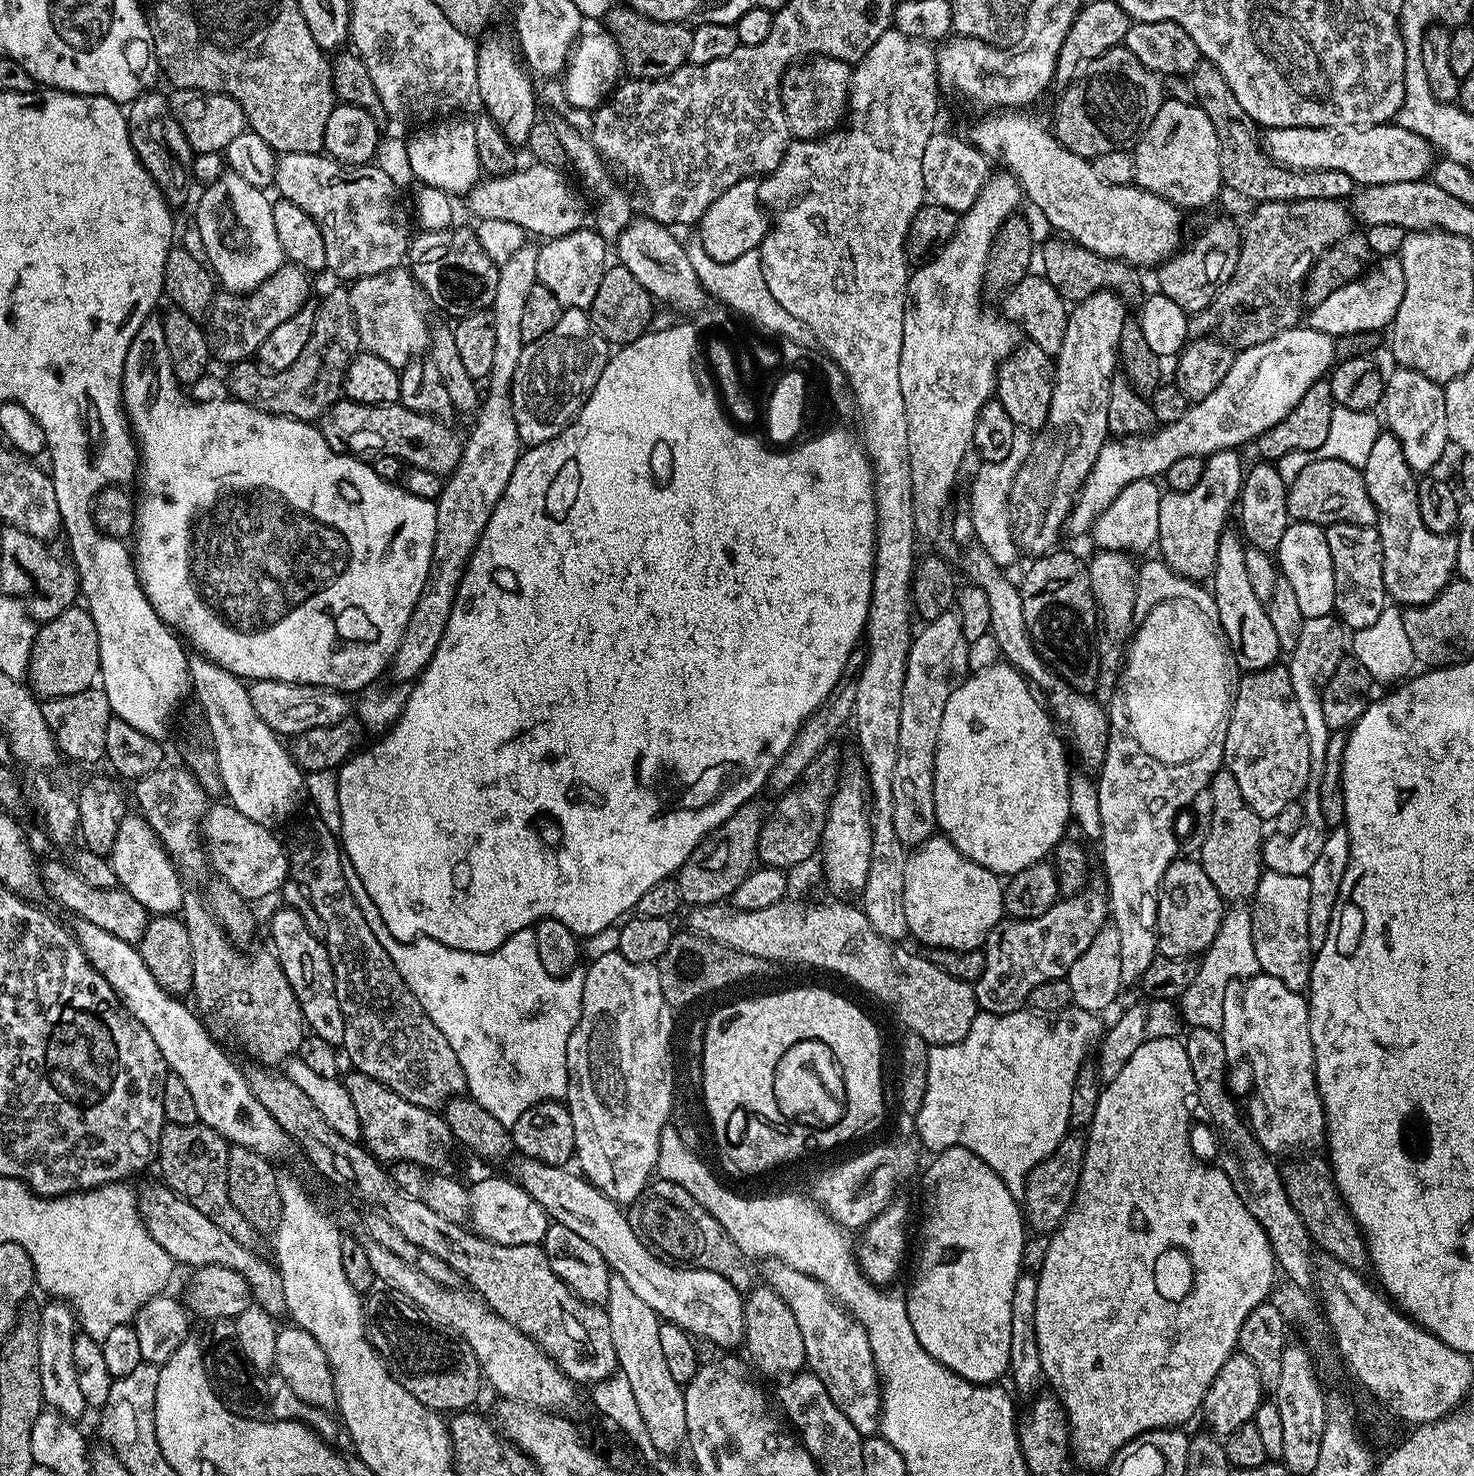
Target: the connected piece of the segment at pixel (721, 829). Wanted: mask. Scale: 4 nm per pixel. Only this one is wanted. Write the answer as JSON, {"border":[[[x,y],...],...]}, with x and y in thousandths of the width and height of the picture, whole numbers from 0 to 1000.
{"border":[[[508,543],[498,549],[498,551],[493,554],[493,557],[490,557],[478,566],[478,570],[469,577],[468,581],[465,581],[458,594],[461,602],[461,609],[465,613],[488,612],[493,610],[498,606],[498,603],[501,603],[501,600],[503,600],[503,598],[514,585],[513,574],[519,555],[520,550],[513,543]]]}

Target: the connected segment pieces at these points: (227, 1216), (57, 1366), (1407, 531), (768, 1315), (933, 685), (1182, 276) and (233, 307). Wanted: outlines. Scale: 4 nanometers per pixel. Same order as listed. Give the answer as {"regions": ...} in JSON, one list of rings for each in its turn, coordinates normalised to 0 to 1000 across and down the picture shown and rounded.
{"regions":[[[[135,760],[129,762],[112,761],[109,769],[107,789],[112,800],[119,799],[119,804],[137,822],[140,822],[156,839],[164,841],[171,848],[178,849],[179,840],[177,833],[173,832],[164,821],[160,819],[155,811],[155,779],[155,774],[145,765]]],[[[33,882],[26,889],[26,931],[28,934],[30,951],[33,955],[47,961],[58,957],[56,941],[53,940],[53,928],[50,925],[50,909],[53,904],[53,894],[50,887],[43,882]]],[[[936,292],[935,297],[932,297],[932,302],[928,306],[924,319],[929,340],[932,340],[935,348],[939,373],[940,402],[950,411],[969,409],[986,392],[988,369],[986,364],[967,359],[967,354],[965,354],[965,348],[962,348],[962,322],[954,313],[946,294]]],[[[513,871],[507,876],[505,883],[505,899],[505,911],[506,914],[507,913],[508,919],[507,921],[516,933],[537,934],[547,925],[547,909],[544,909],[544,901],[541,901],[541,896],[536,888],[536,885],[531,882],[525,873]]],[[[644,413],[636,419],[629,421],[627,426],[619,432],[617,443],[615,449],[615,459],[612,463],[612,487],[609,494],[609,516],[607,518],[607,565],[614,575],[621,576],[636,566],[635,549],[634,549],[634,514],[636,508],[636,495],[639,492],[639,483],[642,476],[658,457],[657,439],[658,434],[653,430],[651,418]]],[[[825,149],[817,154],[817,158],[798,173],[792,174],[784,182],[784,192],[786,200],[794,202],[794,205],[799,205],[802,210],[807,213],[820,209],[821,205],[829,196],[832,191],[837,186],[837,180],[840,180],[840,172],[843,165],[843,157],[836,149]]],[[[194,178],[183,188],[180,188],[176,194],[168,199],[161,199],[154,196],[145,200],[144,207],[141,209],[140,215],[140,227],[141,237],[145,242],[147,241],[153,248],[162,247],[169,243],[173,239],[174,235],[177,233],[180,226],[194,218],[197,213],[199,213],[206,206],[210,205],[209,201],[210,185],[200,179]]]]}

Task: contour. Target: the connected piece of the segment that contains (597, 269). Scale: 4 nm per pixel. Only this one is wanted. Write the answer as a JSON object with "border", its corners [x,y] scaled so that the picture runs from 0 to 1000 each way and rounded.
{"border":[[[401,154],[370,162],[366,166],[364,172],[364,190],[370,194],[370,196],[373,196],[373,199],[376,199],[383,209],[401,209],[403,199],[406,199],[406,193],[408,192],[410,181],[413,178],[412,171],[414,173],[413,166]]]}

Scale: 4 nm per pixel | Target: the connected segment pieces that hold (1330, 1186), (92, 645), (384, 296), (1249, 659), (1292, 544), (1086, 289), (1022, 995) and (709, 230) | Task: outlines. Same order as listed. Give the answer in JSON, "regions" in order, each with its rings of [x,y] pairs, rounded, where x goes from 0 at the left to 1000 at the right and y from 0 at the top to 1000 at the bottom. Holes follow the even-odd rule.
{"regions":[[[[898,783],[887,783],[877,789],[870,789],[871,806],[875,816],[883,825],[888,838],[897,846],[896,848],[910,854],[920,861],[925,861],[928,856],[927,841],[917,821],[913,818],[909,807],[906,806],[906,797],[904,795],[902,787]]],[[[50,411],[42,413],[36,420],[26,423],[24,434],[22,436],[22,445],[19,449],[18,460],[25,472],[35,473],[53,470],[66,463],[68,454],[68,438],[64,419],[58,419],[59,411]]],[[[276,181],[247,187],[236,195],[236,201],[246,238],[259,243],[259,245],[265,245],[265,248],[270,251],[274,251],[282,241],[288,241],[291,235],[292,220],[290,217],[288,217],[288,211],[285,209],[282,188]]],[[[831,359],[828,363],[821,400],[826,408],[826,420],[836,438],[838,452],[844,455],[853,455],[866,449],[870,444],[866,428],[862,421],[859,409],[853,407],[848,397],[845,388],[845,367],[841,360]]],[[[874,354],[864,377],[870,392],[878,398],[885,419],[904,417],[906,411],[905,381],[902,378],[902,370],[900,367],[898,358],[894,355]]],[[[716,161],[719,163],[711,163],[708,169],[705,169],[704,176],[708,178],[707,186],[710,189],[716,196],[725,205],[732,205],[737,201],[742,201],[744,198],[752,197],[763,204],[773,204],[775,201],[773,198],[773,187],[770,181],[763,179],[761,176],[754,176],[750,173],[742,172],[737,169],[733,165],[729,165],[724,161]]],[[[736,603],[736,604],[732,604],[732,605],[731,606],[731,607],[725,607],[725,608],[724,608],[724,608],[720,608],[720,609],[717,610],[716,614],[714,614],[712,617],[710,617],[710,619],[707,619],[707,620],[705,621],[703,623],[698,623],[698,624],[697,624],[697,625],[687,625],[687,627],[685,627],[685,629],[683,629],[683,627],[679,627],[679,628],[678,628],[678,629],[676,629],[676,629],[674,630],[673,632],[672,632],[672,633],[670,634],[670,642],[670,642],[671,643],[672,643],[672,642],[689,642],[689,643],[688,643],[687,645],[687,645],[687,648],[687,648],[686,650],[685,650],[685,653],[686,653],[687,655],[688,655],[688,656],[689,656],[691,658],[692,658],[692,661],[691,661],[691,663],[688,663],[687,665],[687,665],[687,667],[681,667],[681,663],[680,663],[681,659],[682,659],[682,657],[685,656],[685,653],[685,653],[685,652],[684,652],[678,646],[671,644],[671,645],[670,646],[670,651],[669,652],[669,657],[668,657],[668,659],[666,660],[666,663],[666,663],[665,664],[664,664],[664,665],[661,665],[661,667],[661,667],[663,675],[668,676],[668,675],[672,674],[672,672],[676,672],[676,675],[673,675],[673,675],[671,676],[670,682],[670,682],[674,687],[677,687],[678,688],[679,688],[680,687],[685,687],[686,686],[691,686],[691,685],[693,685],[693,684],[694,684],[694,683],[695,682],[695,681],[697,681],[697,680],[697,680],[697,674],[699,673],[699,671],[701,671],[701,668],[704,668],[705,667],[706,667],[707,665],[710,665],[710,664],[720,664],[720,663],[723,663],[723,662],[724,662],[725,658],[726,657],[726,654],[729,654],[729,652],[731,652],[731,649],[734,649],[735,645],[737,644],[737,641],[739,641],[739,638],[742,638],[742,633],[745,633],[745,630],[746,630],[746,629],[750,628],[750,624],[752,623],[752,621],[753,621],[753,616],[752,616],[752,614],[752,614],[752,608],[751,608],[751,606],[750,606],[750,605],[749,605],[748,604],[746,604],[746,604],[740,604],[740,603]],[[692,642],[704,642],[704,644],[708,645],[708,646],[707,646],[706,648],[704,648],[704,650],[702,650],[702,649],[700,648],[700,648],[695,648],[695,645],[694,645],[694,644],[692,643]]],[[[510,121],[501,122],[493,127],[474,149],[474,165],[478,167],[479,172],[482,172],[482,175],[484,175],[484,178],[498,178],[498,175],[503,175],[503,172],[514,170],[522,154],[519,142],[516,138],[514,123]]]]}

